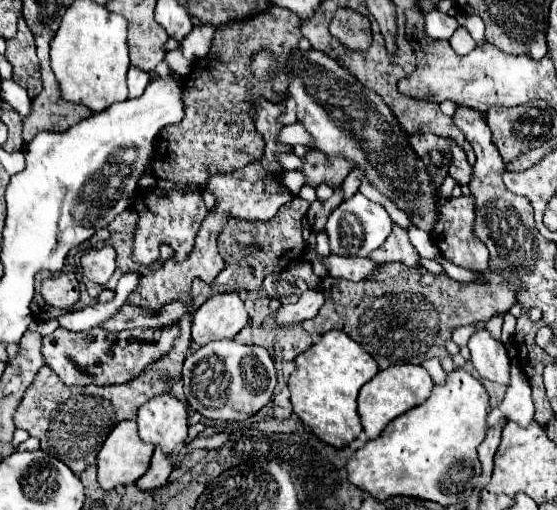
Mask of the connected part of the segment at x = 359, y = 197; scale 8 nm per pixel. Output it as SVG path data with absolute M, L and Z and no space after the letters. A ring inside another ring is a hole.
M356 193L352 199L340 203L340 207L336 207L330 213L326 223L332 253L348 255L348 257L368 257L368 253L372 253L386 241L386 237L392 233L392 227L394 223L388 211L382 205L364 197L362 193Z

